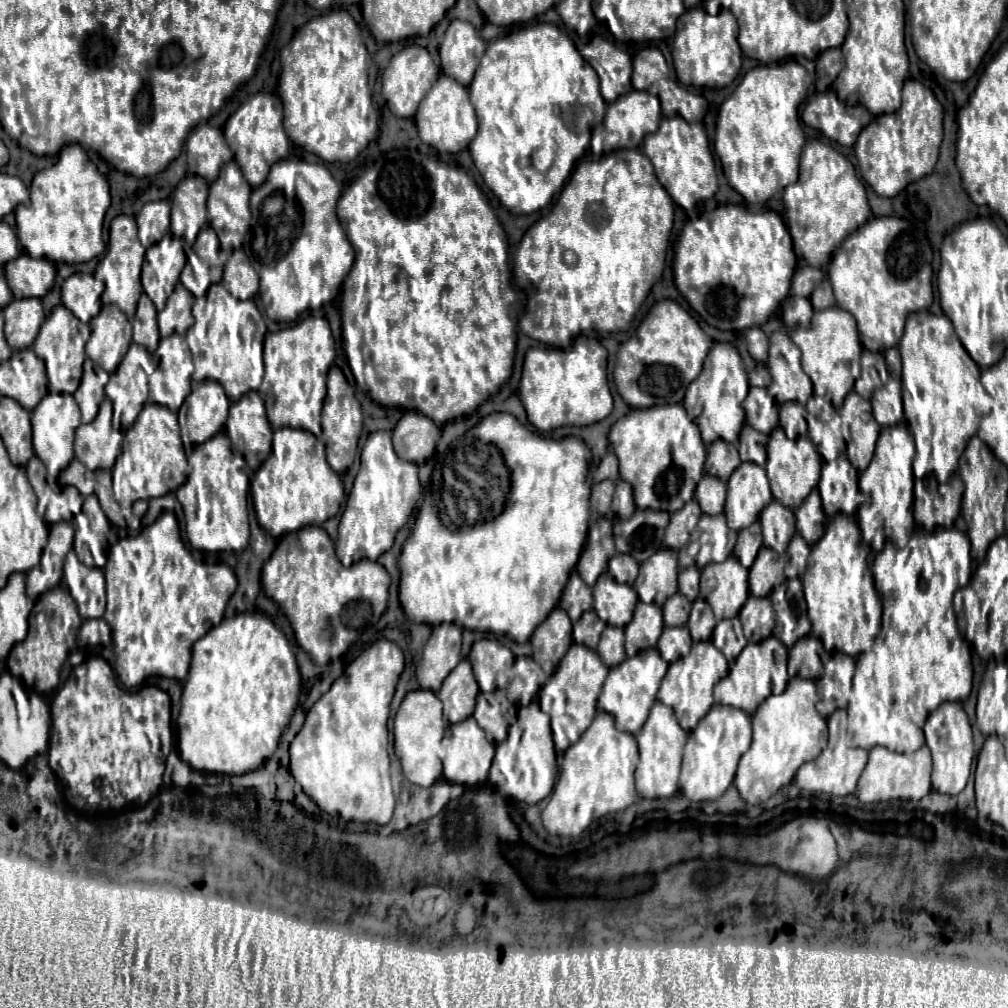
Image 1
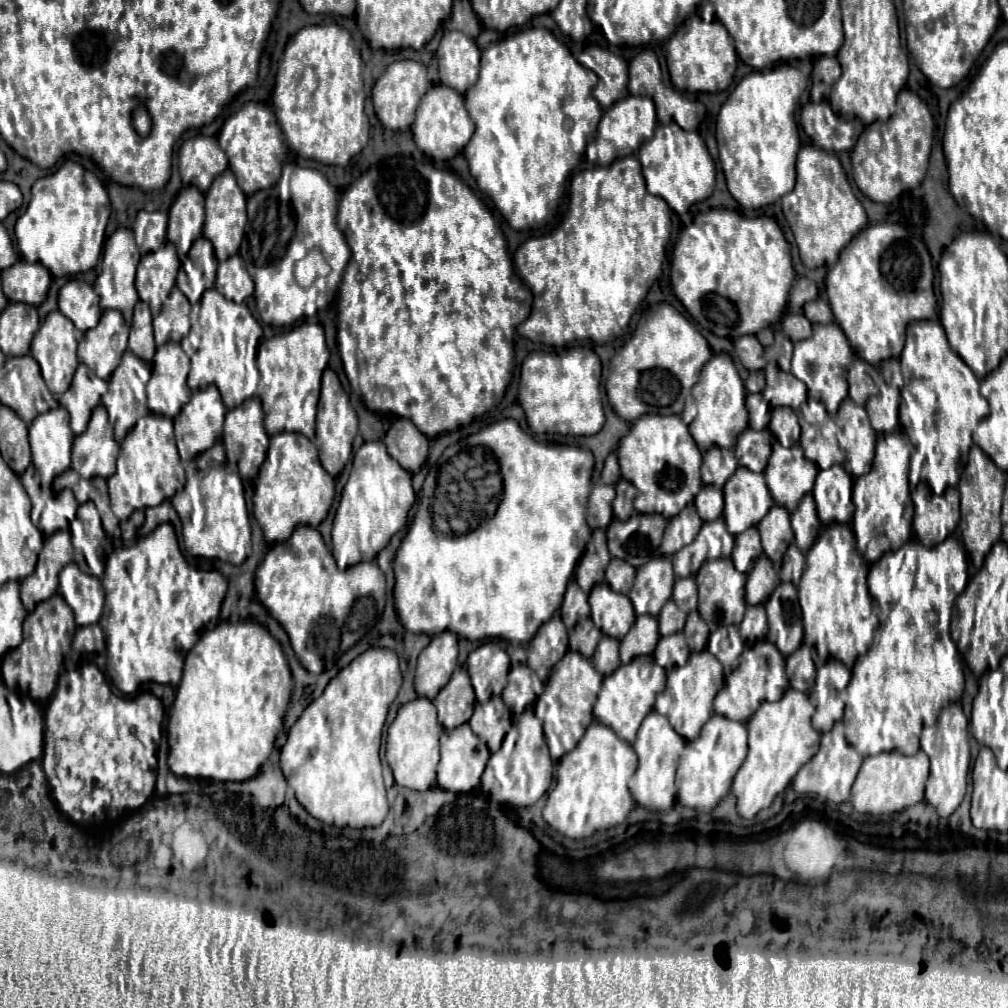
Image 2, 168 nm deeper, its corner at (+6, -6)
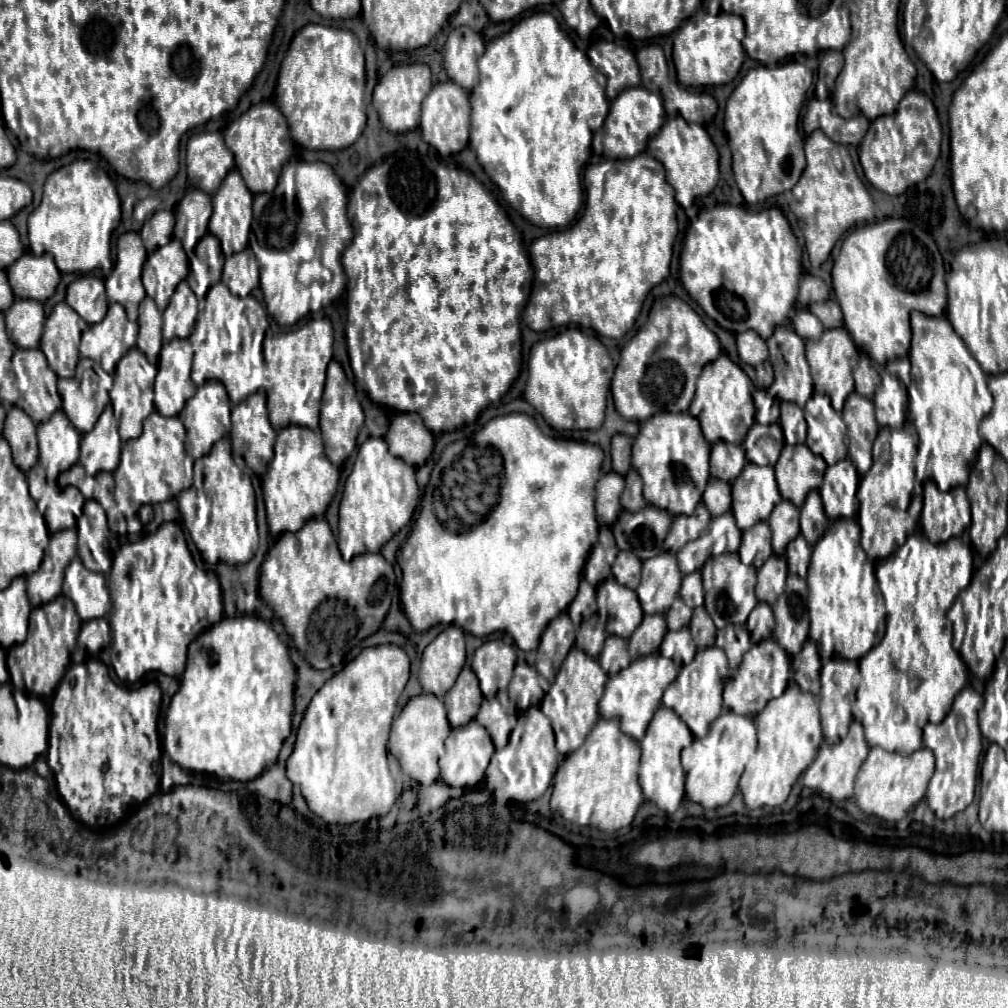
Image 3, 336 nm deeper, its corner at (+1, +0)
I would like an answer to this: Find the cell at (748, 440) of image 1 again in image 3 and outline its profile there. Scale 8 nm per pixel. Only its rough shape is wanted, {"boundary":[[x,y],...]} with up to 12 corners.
{"boundary":[[755,423],[743,441],[755,465],[775,465],[785,445],[777,423]]}

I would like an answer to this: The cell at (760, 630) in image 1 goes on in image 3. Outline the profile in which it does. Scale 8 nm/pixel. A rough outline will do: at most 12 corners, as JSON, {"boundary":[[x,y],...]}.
{"boundary":[[759,603],[746,621],[751,641],[769,639],[775,619],[771,605]]}

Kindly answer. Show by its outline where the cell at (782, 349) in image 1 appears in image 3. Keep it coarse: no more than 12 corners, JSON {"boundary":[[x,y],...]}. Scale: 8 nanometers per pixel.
{"boundary":[[777,327],[767,345],[769,395],[805,407],[813,379],[805,341]]}

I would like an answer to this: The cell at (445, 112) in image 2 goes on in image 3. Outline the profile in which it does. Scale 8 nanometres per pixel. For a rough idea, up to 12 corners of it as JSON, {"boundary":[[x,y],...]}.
{"boundary":[[437,83],[423,101],[423,139],[443,157],[469,141],[467,91]]}

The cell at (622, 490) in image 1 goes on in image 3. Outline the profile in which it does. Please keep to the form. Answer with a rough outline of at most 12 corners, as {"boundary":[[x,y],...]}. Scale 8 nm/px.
{"boundary":[[635,469],[625,475],[621,505],[627,511],[639,511],[643,499],[643,481]]}

